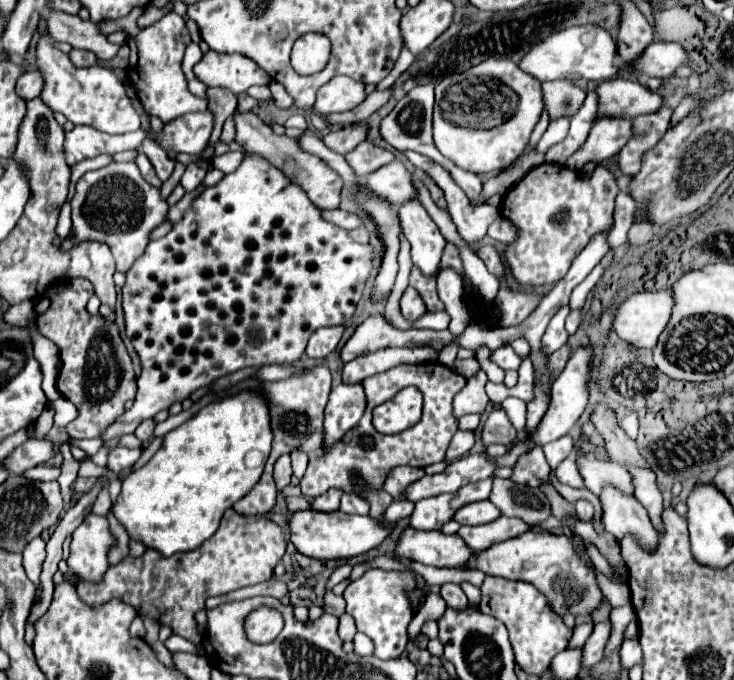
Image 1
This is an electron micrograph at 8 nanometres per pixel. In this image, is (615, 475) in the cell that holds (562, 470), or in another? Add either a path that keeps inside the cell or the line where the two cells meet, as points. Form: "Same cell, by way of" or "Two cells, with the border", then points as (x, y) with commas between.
Two cells, with the border (577, 458), (576, 463), (578, 471), (580, 472), (580, 475), (583, 477), (586, 488)

